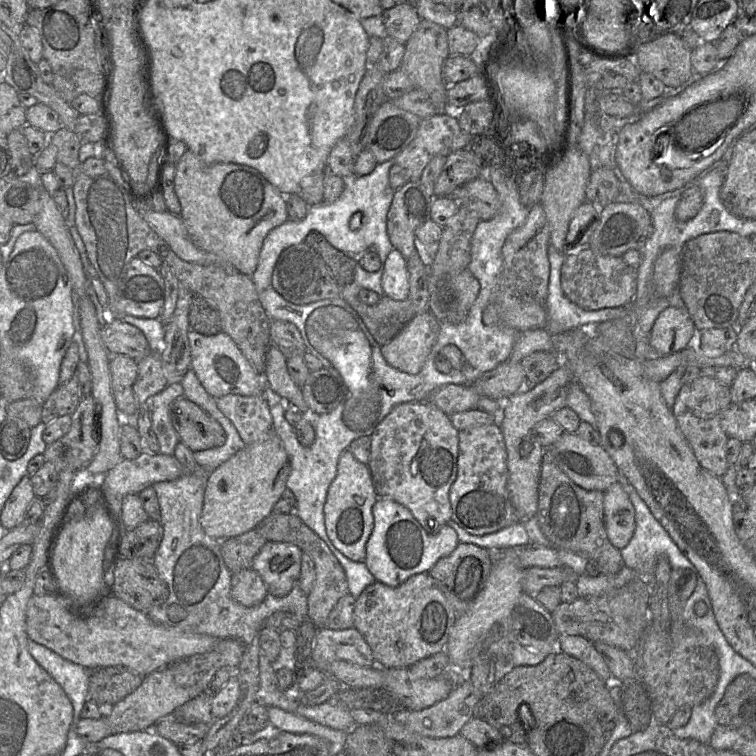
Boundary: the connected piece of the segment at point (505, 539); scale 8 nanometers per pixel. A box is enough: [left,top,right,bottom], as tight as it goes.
[447,520,533,549]

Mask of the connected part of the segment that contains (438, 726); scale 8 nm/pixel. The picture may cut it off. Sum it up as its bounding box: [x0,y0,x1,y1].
[394,680,484,738]

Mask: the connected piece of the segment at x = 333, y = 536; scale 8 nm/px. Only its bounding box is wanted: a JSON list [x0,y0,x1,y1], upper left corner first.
[323,449,378,562]

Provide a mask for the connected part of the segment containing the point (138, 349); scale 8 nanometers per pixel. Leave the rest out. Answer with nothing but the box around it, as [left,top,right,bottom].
[100,317,158,360]

